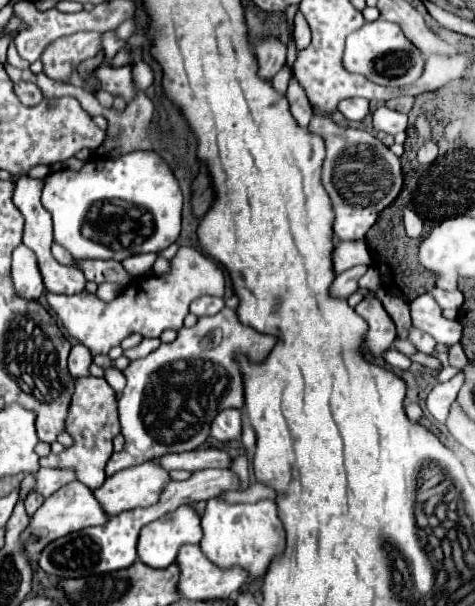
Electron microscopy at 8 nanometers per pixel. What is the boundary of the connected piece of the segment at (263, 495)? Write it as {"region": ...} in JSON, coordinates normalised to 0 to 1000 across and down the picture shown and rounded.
{"region":[[[533,797],[533,800],[524,800],[520,810],[478,810],[478,814],[465,810],[461,823],[478,827],[478,830],[541,830],[549,823],[579,823],[579,810],[558,800]]]}

